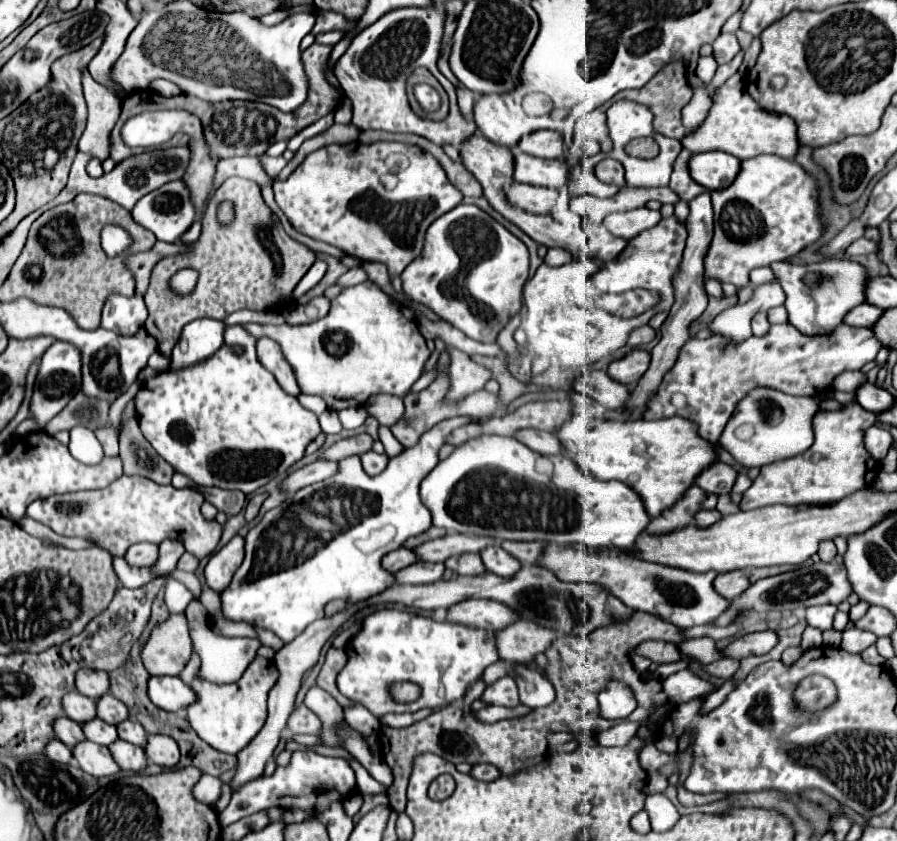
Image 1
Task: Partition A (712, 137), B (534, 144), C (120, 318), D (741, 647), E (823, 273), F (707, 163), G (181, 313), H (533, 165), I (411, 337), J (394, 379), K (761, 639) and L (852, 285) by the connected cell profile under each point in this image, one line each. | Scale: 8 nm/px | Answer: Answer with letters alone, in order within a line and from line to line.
A
B
C
D K
E L
F
G
H
I J

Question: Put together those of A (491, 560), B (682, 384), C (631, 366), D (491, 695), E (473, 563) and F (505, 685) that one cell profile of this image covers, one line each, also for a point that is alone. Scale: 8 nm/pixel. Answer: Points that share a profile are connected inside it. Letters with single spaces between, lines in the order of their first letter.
A
B
C
D F
E

